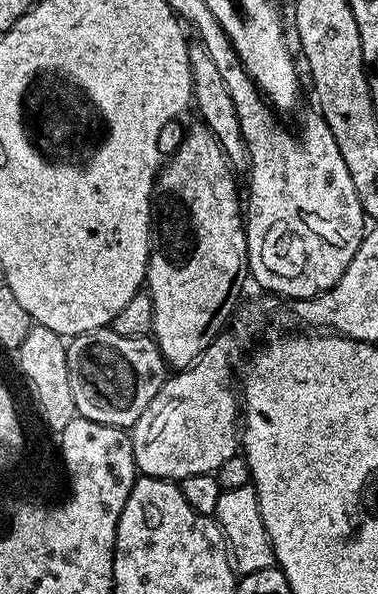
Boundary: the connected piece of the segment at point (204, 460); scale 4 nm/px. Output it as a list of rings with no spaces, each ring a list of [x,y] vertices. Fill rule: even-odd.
[[[242,304],[232,316],[228,328],[223,332],[220,332],[219,336],[214,339],[206,347],[206,349],[199,355],[198,359],[192,363],[189,367],[172,374],[166,382],[163,383],[161,389],[157,395],[153,397],[149,405],[145,407],[145,412],[141,413],[141,417],[137,419],[133,427],[130,430],[131,444],[133,445],[134,461],[136,470],[147,476],[152,476],[154,479],[169,479],[172,481],[178,481],[185,477],[193,476],[194,474],[209,472],[214,474],[220,467],[231,459],[239,451],[239,397],[235,386],[235,365],[232,365],[233,356],[235,356],[243,347],[243,345],[250,339],[251,331],[255,331],[259,327],[259,322],[263,319],[263,311],[259,307],[250,309],[249,306]]]

